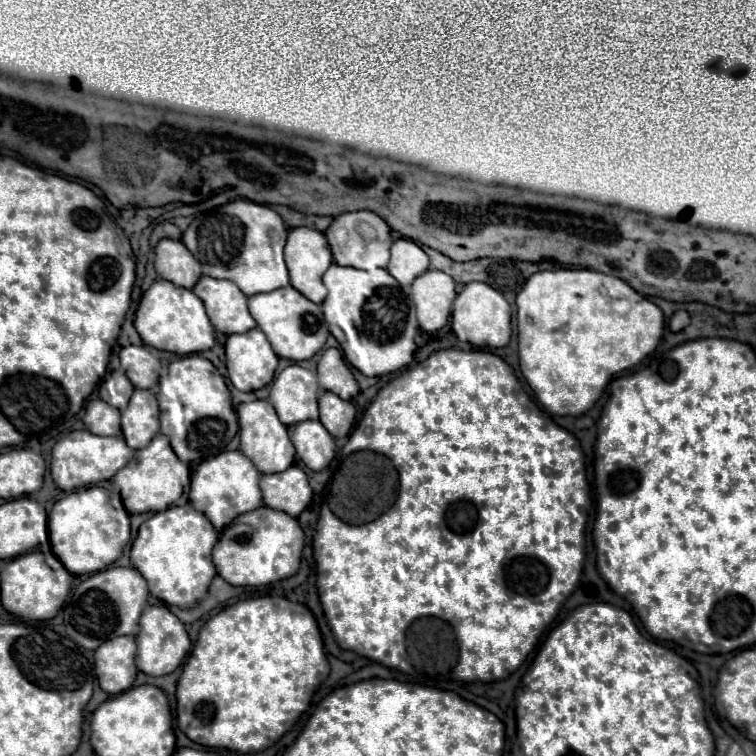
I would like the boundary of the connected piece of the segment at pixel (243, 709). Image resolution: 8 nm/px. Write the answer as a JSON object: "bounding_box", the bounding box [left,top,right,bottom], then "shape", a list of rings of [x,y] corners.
{"bounding_box":[177,595,329,753],"shape":[[[279,595],[254,596],[213,615],[199,631],[197,643],[177,683],[177,725],[195,743],[237,753],[257,753],[275,745],[307,709],[315,689],[327,679],[329,663],[313,613]]]}

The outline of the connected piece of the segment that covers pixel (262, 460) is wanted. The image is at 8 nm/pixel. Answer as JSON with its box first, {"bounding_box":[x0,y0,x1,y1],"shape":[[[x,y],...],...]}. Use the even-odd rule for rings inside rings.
{"bounding_box":[237,399,295,473],"shape":[[[257,399],[251,403],[241,403],[237,407],[237,417],[239,417],[239,437],[241,437],[239,449],[253,461],[253,465],[261,473],[281,473],[293,465],[295,447],[287,435],[287,427],[279,421],[269,401]]]}

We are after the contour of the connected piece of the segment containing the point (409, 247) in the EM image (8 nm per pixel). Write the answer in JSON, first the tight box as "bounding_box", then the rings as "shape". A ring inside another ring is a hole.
{"bounding_box":[387,237,429,285],"shape":[[[401,237],[393,243],[391,261],[387,265],[387,271],[401,285],[411,285],[413,279],[425,273],[427,269],[429,269],[429,257],[415,241]]]}

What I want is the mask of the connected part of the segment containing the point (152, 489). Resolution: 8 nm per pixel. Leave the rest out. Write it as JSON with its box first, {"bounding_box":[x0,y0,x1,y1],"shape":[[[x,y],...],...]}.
{"bounding_box":[113,433,190,513],"shape":[[[159,433],[145,449],[135,451],[133,459],[113,477],[113,483],[121,491],[123,505],[129,513],[149,513],[165,511],[169,505],[173,505],[181,497],[183,487],[190,484],[190,477],[189,465],[177,459],[169,439]]]}

